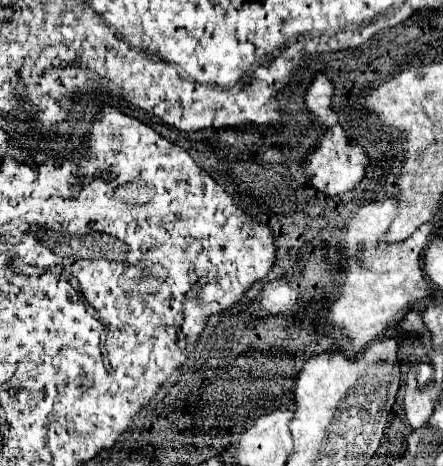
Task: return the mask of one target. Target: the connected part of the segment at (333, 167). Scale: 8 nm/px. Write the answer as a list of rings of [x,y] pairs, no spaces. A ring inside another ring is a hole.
[[[334,126],[334,128],[328,128],[328,130],[330,130],[332,136],[322,136],[320,138],[320,148],[304,160],[304,170],[306,170],[306,176],[310,178],[310,182],[320,192],[324,192],[328,196],[336,196],[336,194],[350,192],[360,184],[360,180],[366,174],[368,154],[366,154],[366,150],[360,150],[362,148],[360,144],[352,142],[344,134],[342,126]]]

